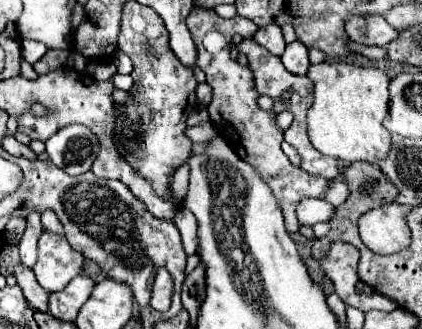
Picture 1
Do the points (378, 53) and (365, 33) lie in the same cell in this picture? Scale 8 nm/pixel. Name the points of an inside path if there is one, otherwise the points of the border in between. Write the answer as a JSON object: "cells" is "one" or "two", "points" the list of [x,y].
{"cells":"two","points":[[348,39],[351,39],[352,41],[359,43],[360,45],[378,46],[386,48]]}

